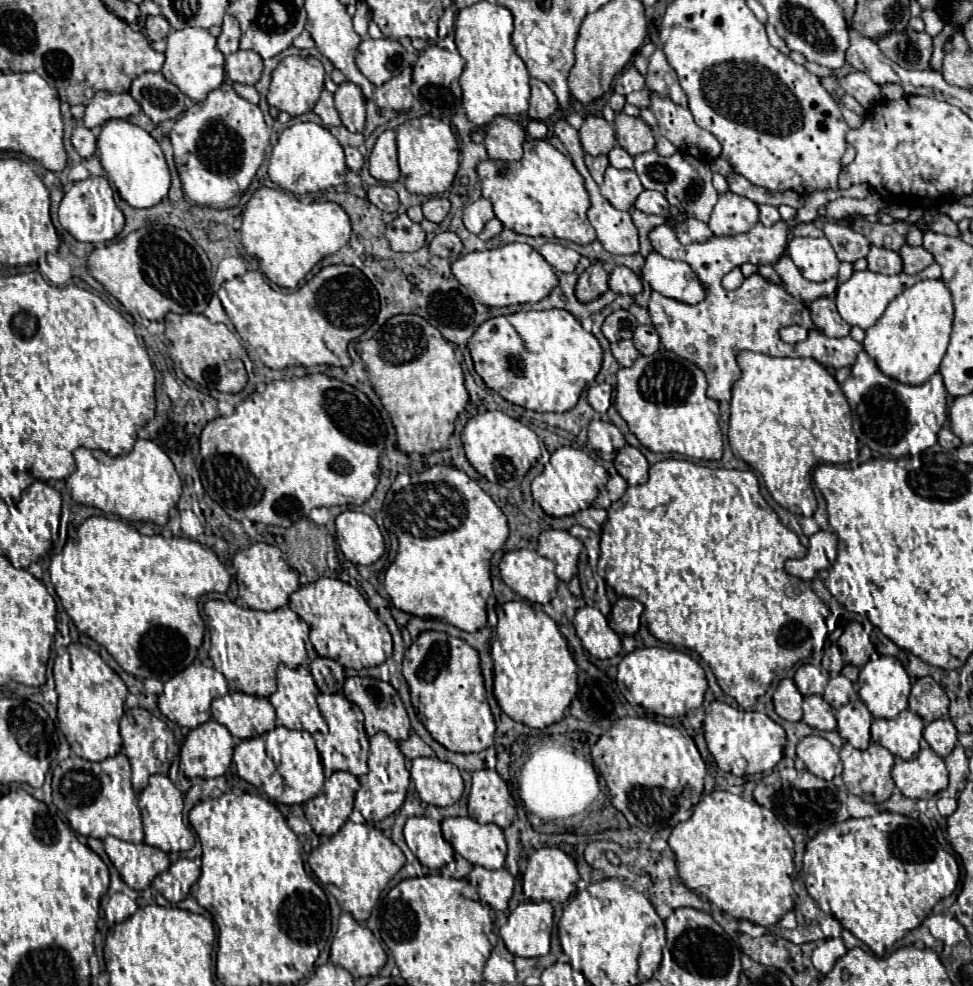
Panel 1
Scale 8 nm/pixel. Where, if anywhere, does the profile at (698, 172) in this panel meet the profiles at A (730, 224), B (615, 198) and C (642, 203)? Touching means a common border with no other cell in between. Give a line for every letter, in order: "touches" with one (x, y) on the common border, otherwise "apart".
A: touches (713, 208)
B: touches (639, 178)
C: touches (662, 194)

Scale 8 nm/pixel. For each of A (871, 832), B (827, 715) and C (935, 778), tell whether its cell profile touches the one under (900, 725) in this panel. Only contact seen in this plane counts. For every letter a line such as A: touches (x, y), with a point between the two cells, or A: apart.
A: apart
B: apart
C: touches (911, 758)

